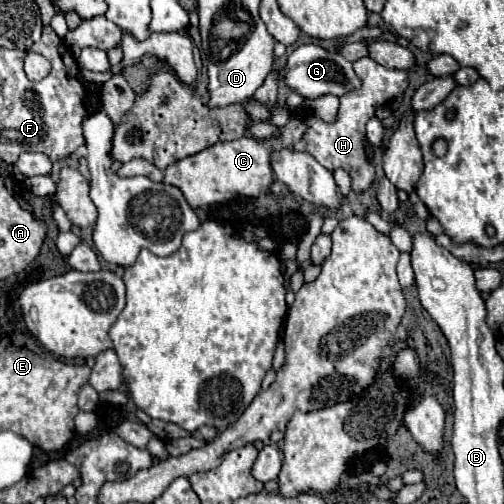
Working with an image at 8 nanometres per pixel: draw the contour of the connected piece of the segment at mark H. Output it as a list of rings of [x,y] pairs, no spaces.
[[[362,57],[362,59],[354,61],[354,71],[362,79],[362,89],[354,91],[354,93],[348,93],[340,99],[338,121],[336,123],[324,123],[322,119],[302,111],[300,115],[306,121],[308,131],[294,145],[294,149],[310,153],[328,171],[334,171],[338,167],[346,169],[352,177],[352,189],[356,193],[360,193],[360,191],[368,189],[370,183],[374,181],[374,167],[366,161],[366,153],[364,153],[364,143],[366,143],[364,127],[366,127],[368,119],[374,117],[374,109],[378,105],[388,105],[392,99],[396,99],[398,95],[404,93],[404,89],[408,87],[408,75],[406,75],[406,71],[400,71],[400,69],[388,69],[388,67],[376,63],[370,57]]]

